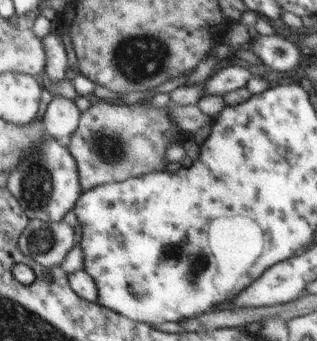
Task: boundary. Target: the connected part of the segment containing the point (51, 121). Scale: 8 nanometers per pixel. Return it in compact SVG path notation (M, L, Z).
M60 95L53 97L43 117L44 131L50 138L68 148L71 136L79 125L81 112L75 101Z

